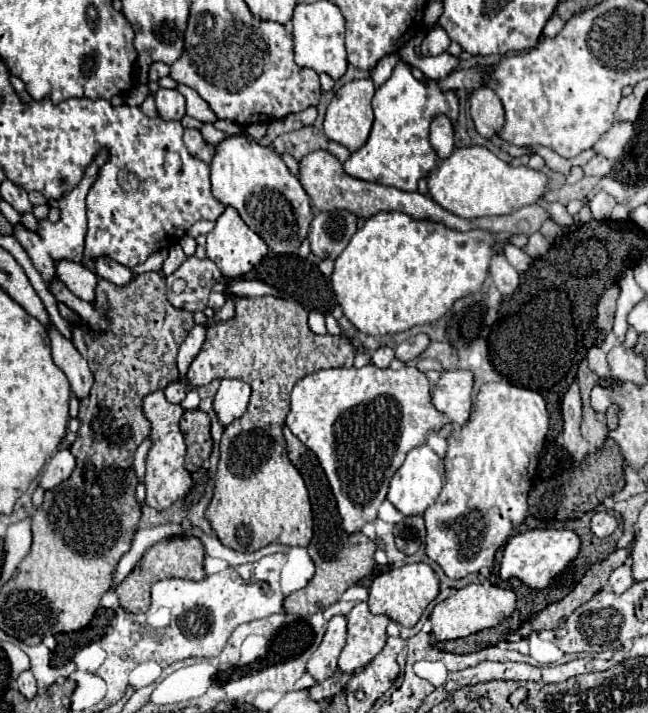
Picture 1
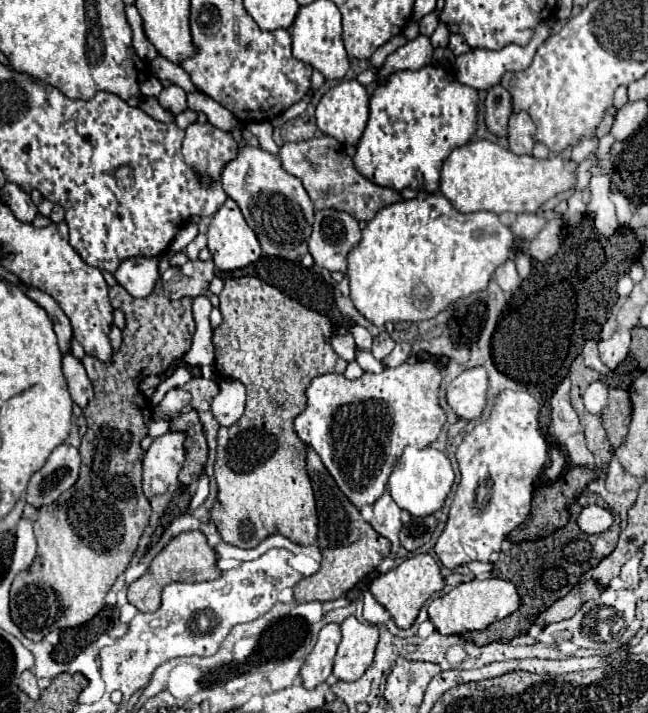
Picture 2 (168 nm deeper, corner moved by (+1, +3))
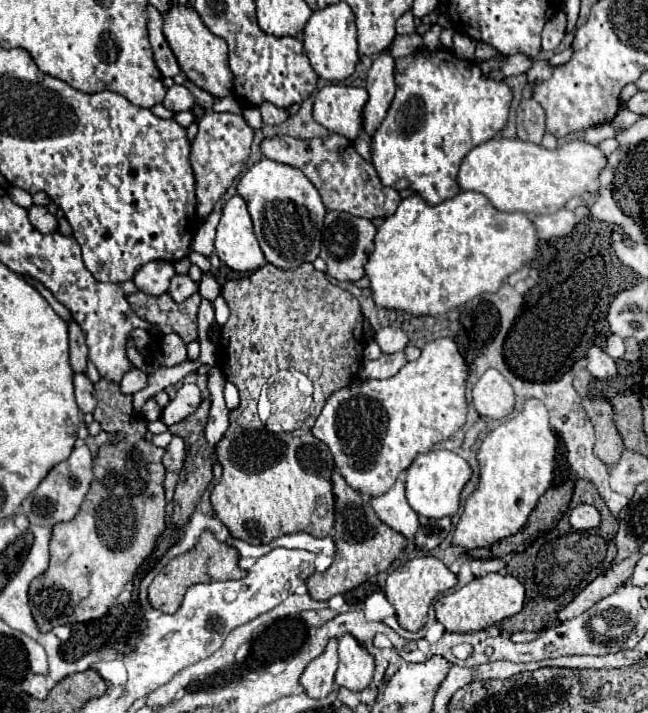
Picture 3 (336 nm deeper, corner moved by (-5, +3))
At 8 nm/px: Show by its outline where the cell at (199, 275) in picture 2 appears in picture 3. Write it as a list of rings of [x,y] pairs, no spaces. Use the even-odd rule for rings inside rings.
[[[175,275],[171,279],[171,285],[169,285],[169,295],[173,297],[175,303],[183,303],[187,297],[191,297],[193,293],[199,291],[199,283],[193,281],[189,275]]]

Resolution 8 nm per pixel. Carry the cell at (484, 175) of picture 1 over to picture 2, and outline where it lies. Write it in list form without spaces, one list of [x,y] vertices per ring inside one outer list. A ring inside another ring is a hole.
[[[487,139],[471,141],[451,151],[441,171],[439,191],[461,213],[537,213],[551,197],[577,185],[577,165],[571,159],[551,157],[535,159],[533,155],[515,155]]]

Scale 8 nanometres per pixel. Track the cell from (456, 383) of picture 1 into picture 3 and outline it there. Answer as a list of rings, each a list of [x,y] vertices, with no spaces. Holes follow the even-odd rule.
[[[487,369],[477,379],[471,397],[477,413],[487,419],[503,419],[513,411],[515,405],[511,385],[497,369]]]

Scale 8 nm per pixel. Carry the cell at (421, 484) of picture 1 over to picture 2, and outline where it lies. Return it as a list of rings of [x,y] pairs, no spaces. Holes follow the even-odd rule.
[[[407,447],[389,477],[389,493],[395,499],[395,503],[401,509],[409,511],[413,517],[427,517],[443,509],[453,483],[455,483],[455,471],[445,453],[433,447],[425,449]]]

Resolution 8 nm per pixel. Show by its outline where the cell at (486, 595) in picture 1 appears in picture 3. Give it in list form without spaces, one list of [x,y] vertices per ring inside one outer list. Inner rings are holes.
[[[489,573],[485,577],[475,577],[471,583],[463,585],[455,593],[441,595],[435,603],[435,613],[447,631],[469,633],[469,631],[487,629],[519,613],[523,609],[523,601],[525,601],[525,589],[515,577],[501,575],[501,573]]]

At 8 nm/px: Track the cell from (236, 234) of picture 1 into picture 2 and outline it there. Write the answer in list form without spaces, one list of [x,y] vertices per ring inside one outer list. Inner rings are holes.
[[[227,199],[213,215],[207,241],[213,263],[221,271],[243,269],[261,257],[261,245],[233,199]]]

